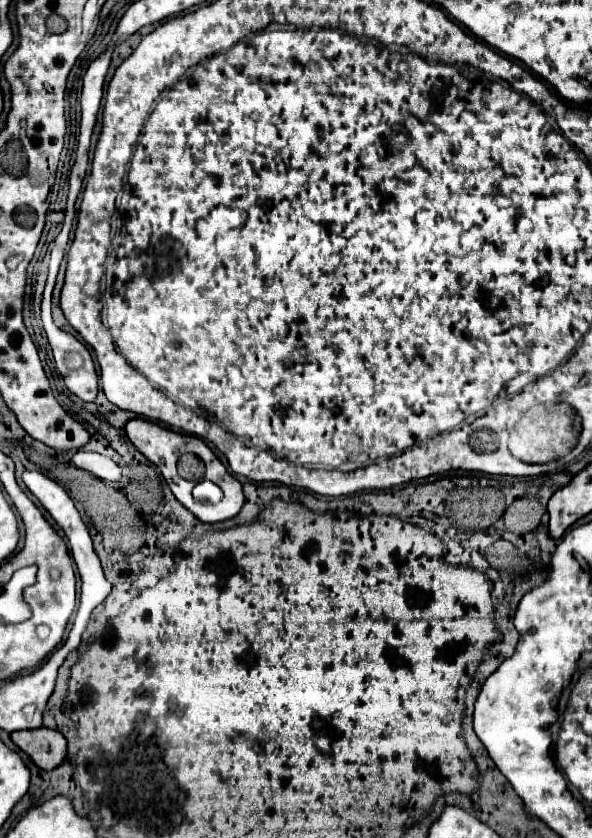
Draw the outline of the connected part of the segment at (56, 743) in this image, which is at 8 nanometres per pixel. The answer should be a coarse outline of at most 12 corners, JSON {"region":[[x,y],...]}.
{"region":[[51,728],[17,730],[11,742],[41,770],[57,768],[67,740]]}

